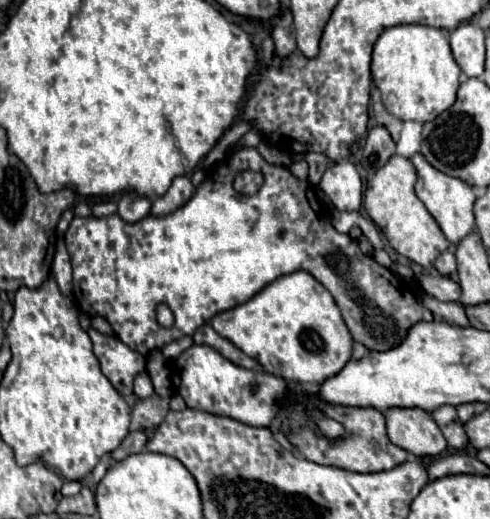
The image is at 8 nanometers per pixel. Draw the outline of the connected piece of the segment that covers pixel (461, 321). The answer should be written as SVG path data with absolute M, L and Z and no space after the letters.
M424 295L420 301L426 309L430 309L434 315L440 315L450 325L456 325L456 327L468 327L470 325L470 321L464 313L464 307L458 301L456 303L442 303L430 295Z

